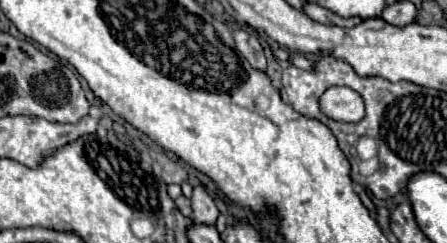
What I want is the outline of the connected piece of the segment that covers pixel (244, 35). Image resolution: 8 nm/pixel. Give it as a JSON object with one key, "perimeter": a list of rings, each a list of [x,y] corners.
{"perimeter":[[[238,29],[234,31],[234,41],[236,41],[236,49],[248,59],[248,63],[266,73],[266,57],[264,57],[264,51],[262,51],[262,45],[258,43],[256,35],[244,31],[244,29]]]}

